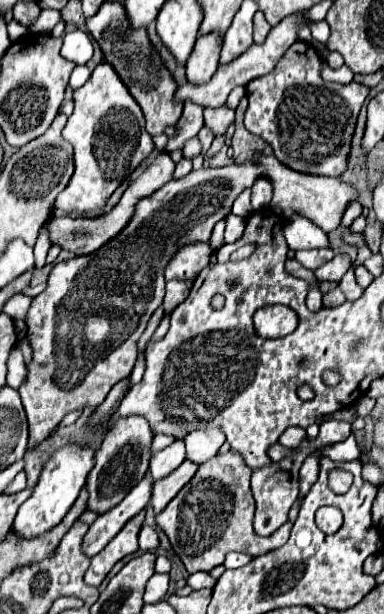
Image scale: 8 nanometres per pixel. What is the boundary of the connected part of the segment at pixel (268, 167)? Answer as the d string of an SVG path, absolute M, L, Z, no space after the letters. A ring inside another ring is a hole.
M258 156L248 158L240 166L232 164L224 168L192 170L188 176L168 182L152 196L140 200L134 218L114 240L110 240L90 256L80 256L56 264L50 272L48 288L30 304L30 310L26 314L26 336L28 344L32 344L32 360L26 364L28 372L24 384L18 388L28 416L28 448L34 448L42 440L46 440L50 432L60 424L60 420L78 406L100 406L110 388L130 376L136 362L136 342L146 330L150 316L162 304L164 268L170 262L172 254L180 246L190 242L210 242L216 222L230 214L234 200L258 178L266 178L274 186L272 212L280 212L282 218L290 218L292 212L300 214L322 228L326 234L340 226L344 210L352 200L358 198L356 188L338 178L300 174L280 164L274 156ZM124 256L132 258L130 266L128 262L124 262Z

